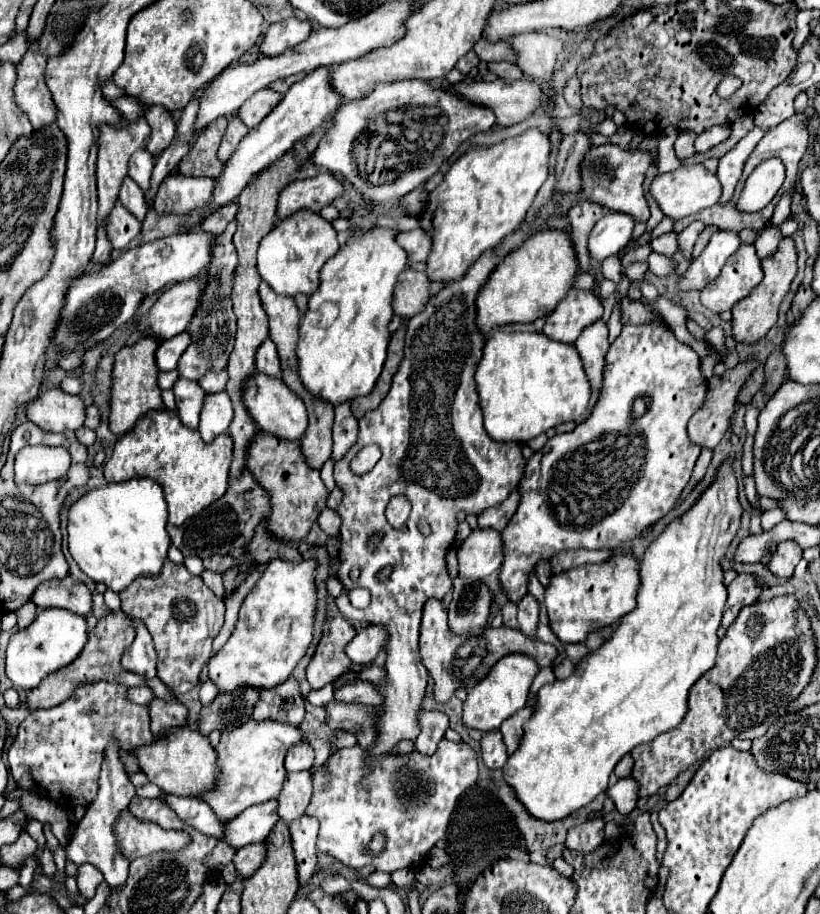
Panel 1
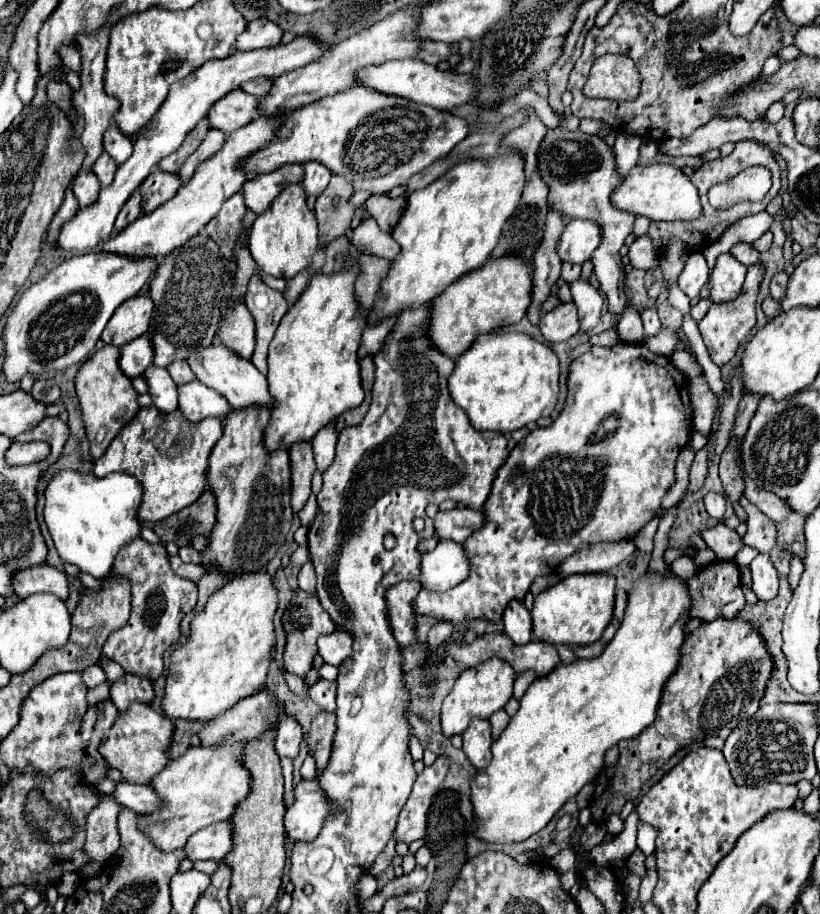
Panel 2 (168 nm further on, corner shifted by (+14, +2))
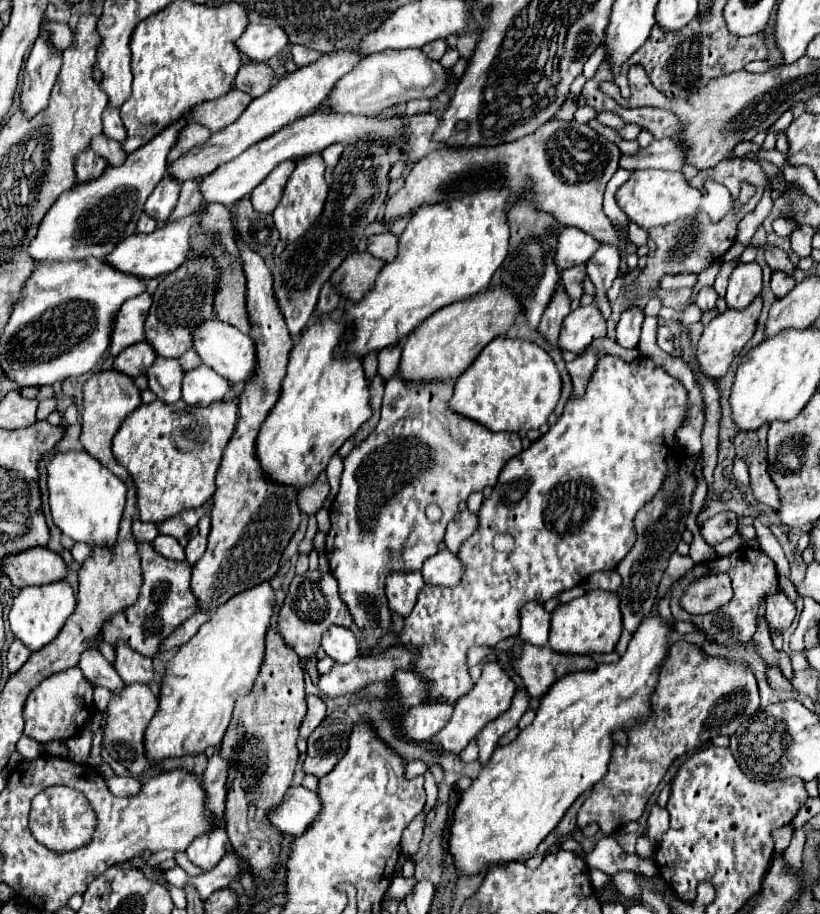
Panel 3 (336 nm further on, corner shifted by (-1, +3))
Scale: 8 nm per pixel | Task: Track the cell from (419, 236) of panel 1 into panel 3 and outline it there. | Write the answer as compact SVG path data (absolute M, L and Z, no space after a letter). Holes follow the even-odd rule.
M391 232L373 234L367 240L367 250L371 252L371 256L375 256L383 262L391 262L397 256L397 236Z

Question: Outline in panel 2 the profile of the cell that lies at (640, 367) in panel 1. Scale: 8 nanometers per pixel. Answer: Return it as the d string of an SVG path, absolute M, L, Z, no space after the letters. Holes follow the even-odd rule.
M622 341L622 343L616 343L612 347L594 347L586 355L576 357L572 361L572 365L570 365L570 375L568 375L568 399L566 399L566 405L564 405L562 413L558 415L558 419L550 427L536 429L526 439L522 439L512 449L506 463L498 471L492 493L490 493L490 497L488 497L488 501L484 505L486 525L482 529L478 529L476 533L472 533L472 537L468 537L468 541L464 543L464 549L466 549L470 565L472 565L472 571L470 571L468 579L462 581L460 585L452 587L450 591L444 591L444 593L422 589L420 595L414 601L416 613L418 615L434 615L434 617L448 619L458 629L464 629L464 625L462 625L464 619L484 617L484 619L490 619L490 621L500 621L508 601L524 599L524 595L530 589L530 583L534 581L534 577L554 573L558 563L562 559L566 559L568 555L572 555L578 549L582 549L586 545L592 545L592 543L632 539L656 515L656 511L660 509L662 497L674 485L674 481L676 481L676 471L674 471L676 469L676 459L678 459L678 453L688 445L690 433L692 433L692 409L690 409L690 403L688 403L688 379L670 363L668 357L654 355L646 345L632 343L632 341Z

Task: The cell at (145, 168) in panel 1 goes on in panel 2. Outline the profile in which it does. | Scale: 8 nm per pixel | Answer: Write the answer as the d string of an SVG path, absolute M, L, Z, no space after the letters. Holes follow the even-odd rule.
M108 129L104 135L104 151L116 161L116 165L122 165L132 155L132 141L120 129Z

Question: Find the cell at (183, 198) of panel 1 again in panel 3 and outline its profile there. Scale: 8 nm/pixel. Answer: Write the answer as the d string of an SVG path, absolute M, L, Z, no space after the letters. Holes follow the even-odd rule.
M163 178L155 190L151 192L151 196L145 202L145 214L151 216L153 220L157 220L159 224L165 222L169 218L169 214L175 208L175 200L179 198L181 186L179 182L171 182L169 178Z

